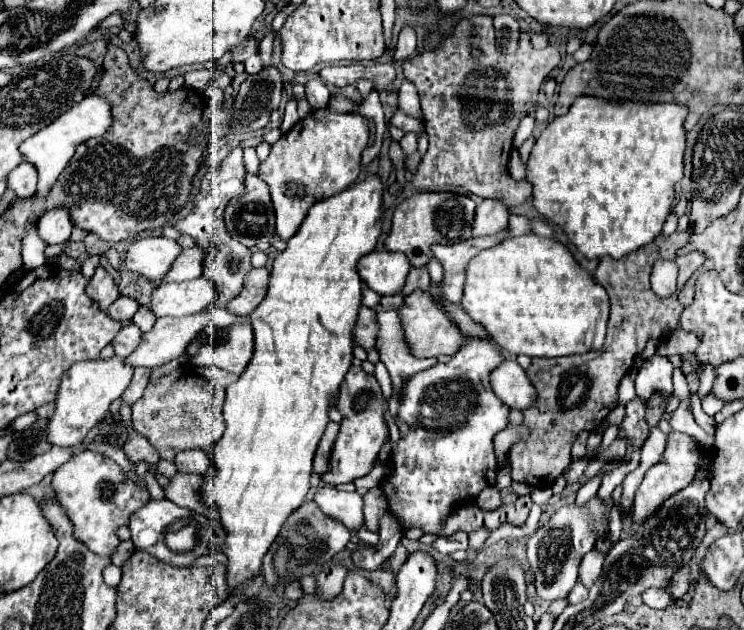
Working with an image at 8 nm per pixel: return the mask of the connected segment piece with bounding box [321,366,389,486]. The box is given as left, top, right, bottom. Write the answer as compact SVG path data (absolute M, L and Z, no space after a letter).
M351 366L347 370L339 388L337 406L349 406L349 416L343 416L341 420L341 430L335 438L335 444L329 456L329 470L321 476L321 480L331 486L353 482L355 478L369 474L389 434L387 422L383 416L383 396L381 396L379 382L375 380L375 376L365 374L359 366Z

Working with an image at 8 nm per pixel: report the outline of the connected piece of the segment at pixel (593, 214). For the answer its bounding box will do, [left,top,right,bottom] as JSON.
[525,96,687,258]

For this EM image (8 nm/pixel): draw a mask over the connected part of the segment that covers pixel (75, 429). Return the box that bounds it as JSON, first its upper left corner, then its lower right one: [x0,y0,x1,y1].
[47,358,133,446]

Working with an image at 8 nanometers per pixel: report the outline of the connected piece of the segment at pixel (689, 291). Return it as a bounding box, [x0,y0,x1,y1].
[678,274,697,307]

